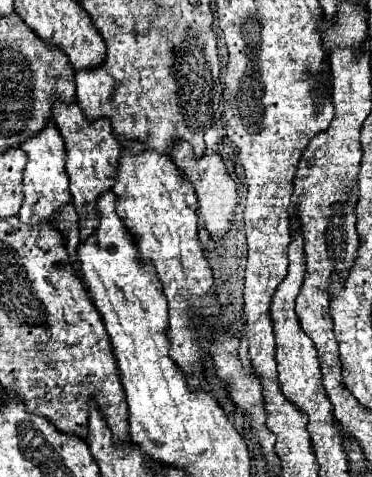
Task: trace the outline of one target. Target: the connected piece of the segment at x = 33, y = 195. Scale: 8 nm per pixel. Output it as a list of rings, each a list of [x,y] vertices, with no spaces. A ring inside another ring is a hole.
[[[53,120],[47,122],[47,126],[25,138],[21,142],[21,148],[27,152],[29,160],[27,160],[27,166],[23,170],[23,206],[19,210],[19,218],[21,222],[27,222],[27,224],[37,224],[37,222],[51,222],[53,218],[53,212],[71,202],[71,194],[69,194],[69,182],[67,182],[67,172],[65,172],[65,142],[55,126]]]

